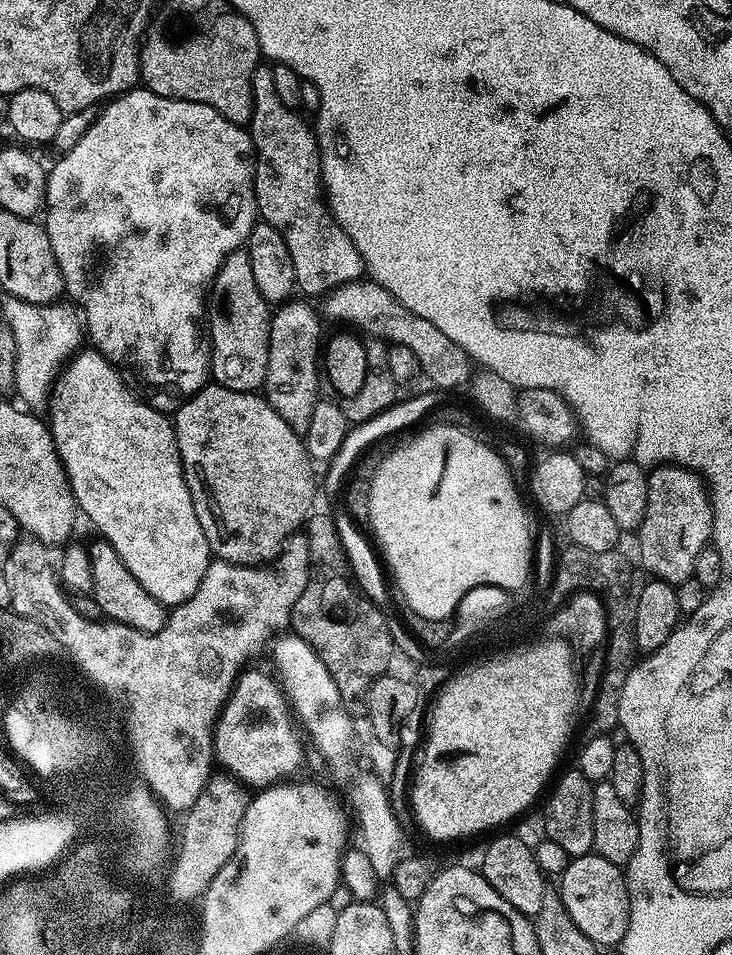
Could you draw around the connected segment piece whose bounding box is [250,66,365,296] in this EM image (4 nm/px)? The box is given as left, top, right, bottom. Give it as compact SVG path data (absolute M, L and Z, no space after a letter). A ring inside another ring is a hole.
M256 67L252 75L252 123L250 125L254 153L252 181L256 195L256 211L263 223L274 226L274 230L282 234L282 242L286 242L286 250L290 250L290 262L294 262L294 274L299 291L322 296L338 285L361 279L365 271L358 250L328 211L328 205L322 195L320 147L316 144L313 125L309 121L307 124L303 118L305 119L297 109L282 106L282 98L278 98L274 90L271 67Z

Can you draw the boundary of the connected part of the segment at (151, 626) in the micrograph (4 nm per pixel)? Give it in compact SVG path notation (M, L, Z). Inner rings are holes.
M96 538L96 541L87 549L90 570L93 571L93 588L90 595L101 606L103 615L107 619L116 620L119 624L125 624L134 630L143 632L162 630L162 626L168 620L169 609L162 602L158 602L158 598L154 598L154 594L149 594L143 588L142 582L138 582L138 578L134 578L134 574L130 574L130 570L126 570L126 566L118 558L114 546L110 546L108 541L103 538Z

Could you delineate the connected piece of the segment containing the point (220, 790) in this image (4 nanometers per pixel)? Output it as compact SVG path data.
M213 774L208 777L208 785L204 787L204 795L194 802L192 809L183 817L184 829L180 832L180 853L175 853L174 863L170 868L170 875L166 885L171 899L187 900L189 897L203 897L204 891L210 886L210 882L226 866L226 862L236 852L236 844L240 841L240 827L242 818L248 809L250 792L244 784L231 774Z

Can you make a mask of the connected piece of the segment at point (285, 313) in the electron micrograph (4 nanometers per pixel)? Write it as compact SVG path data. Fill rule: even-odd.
M285 302L272 312L272 325L270 326L270 342L268 343L268 365L266 366L266 378L262 395L278 414L286 421L290 430L304 433L310 426L310 417L314 414L314 406L318 399L316 391L322 388L322 372L318 367L318 361L322 356L322 336L320 340L321 317L306 304L292 304Z

